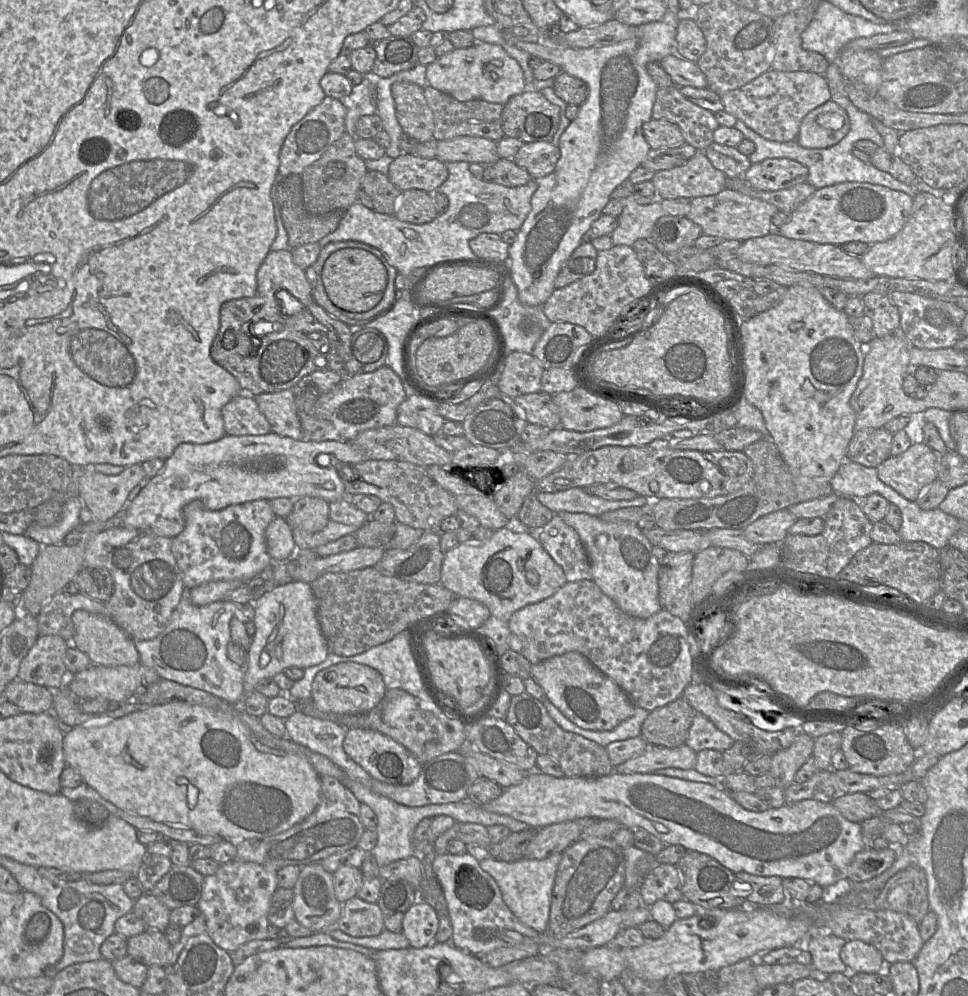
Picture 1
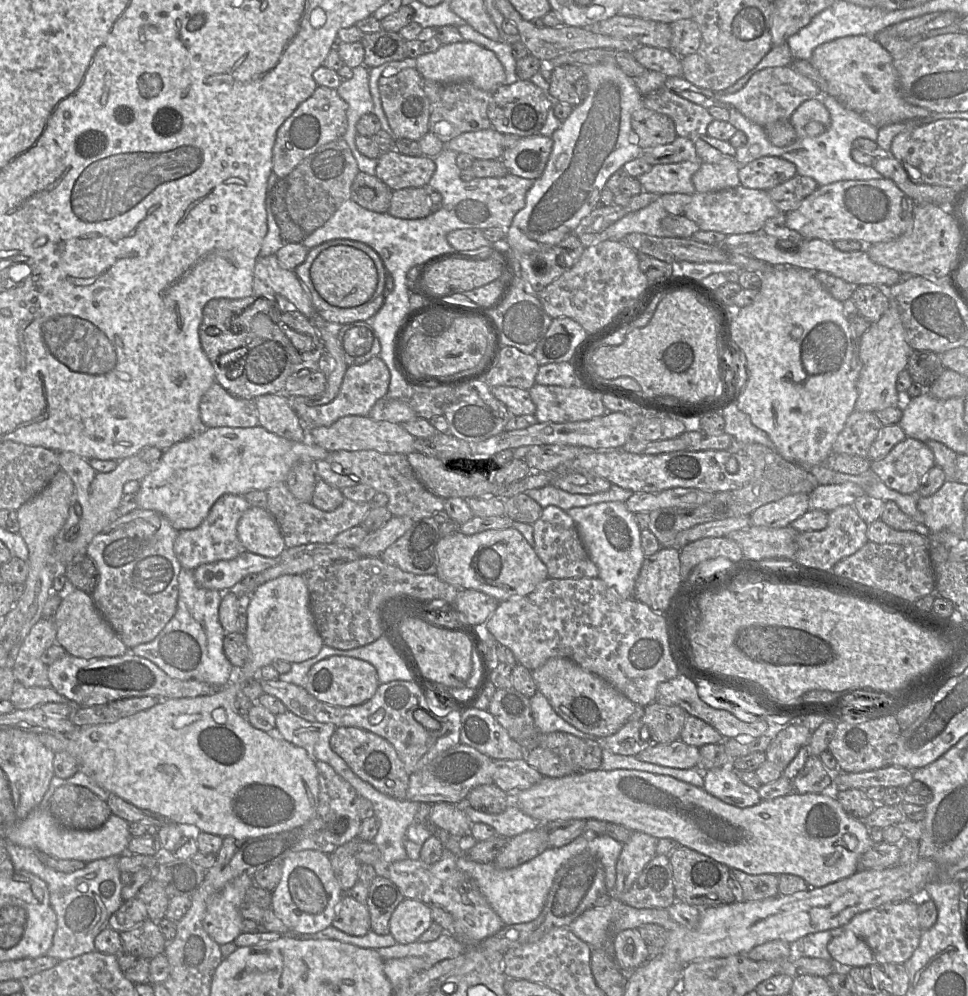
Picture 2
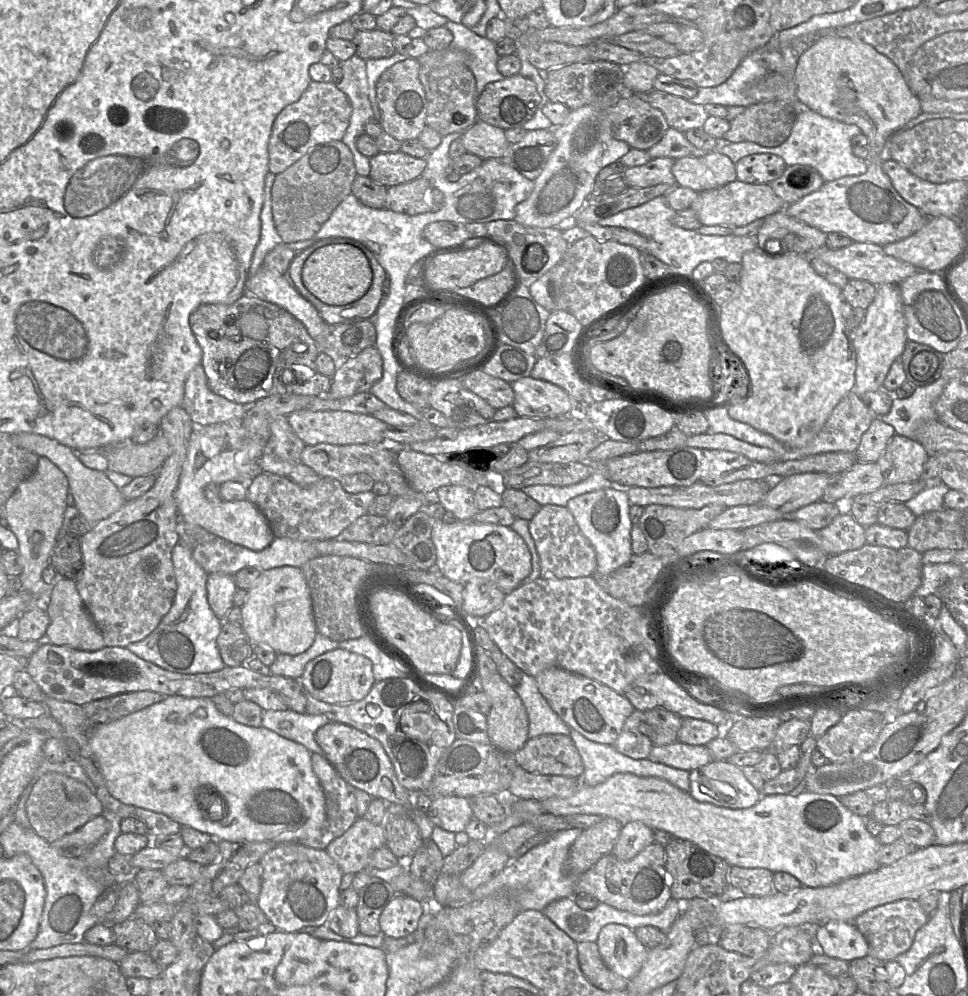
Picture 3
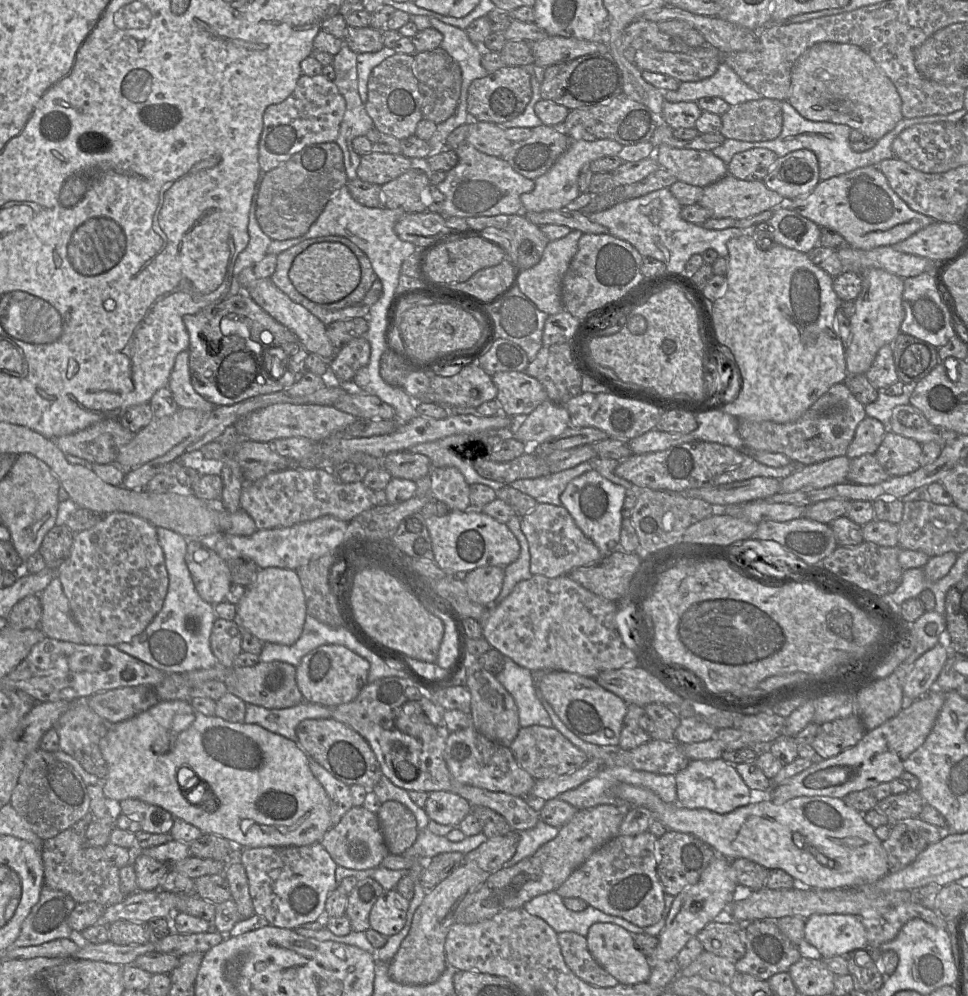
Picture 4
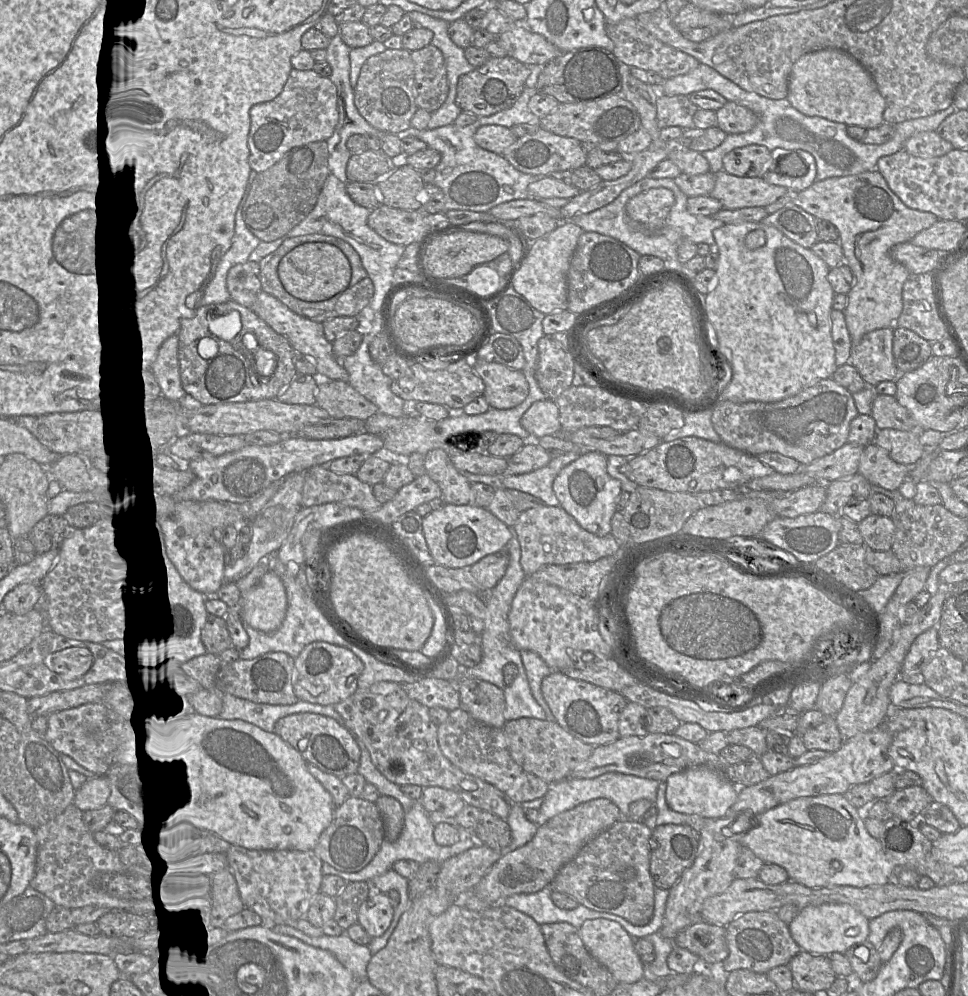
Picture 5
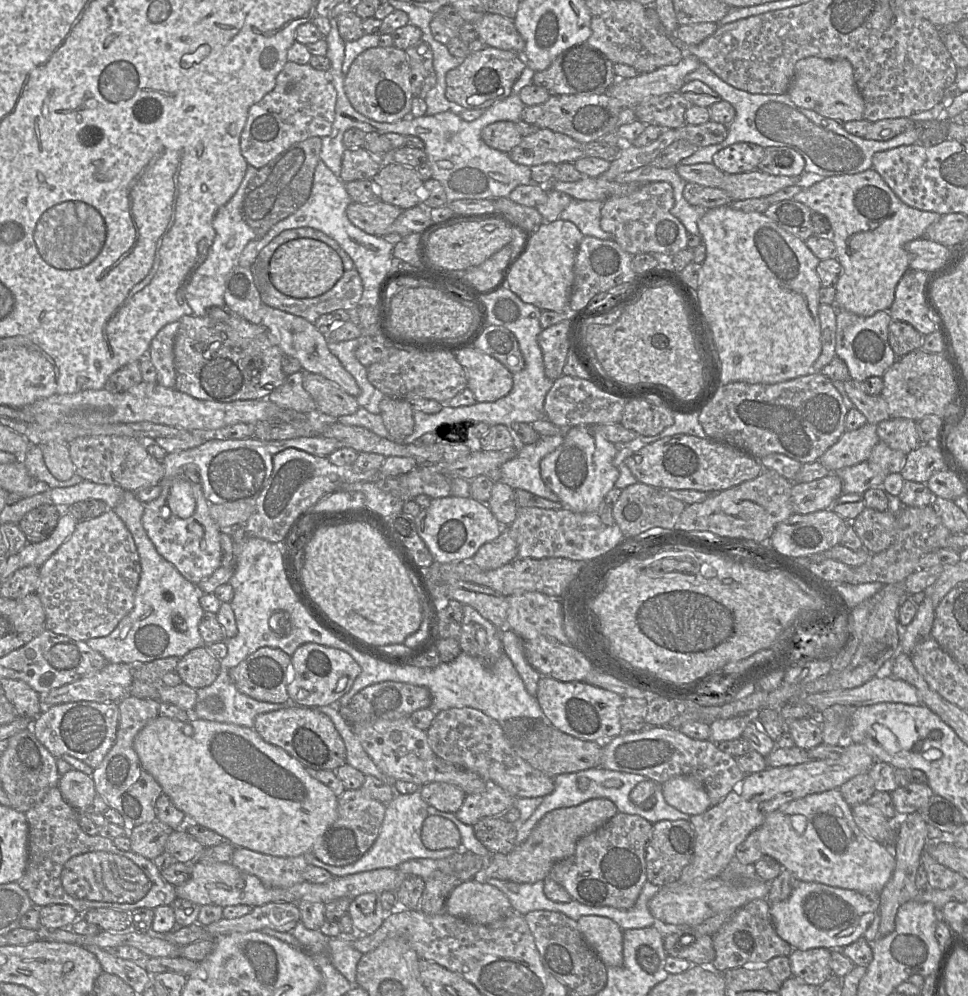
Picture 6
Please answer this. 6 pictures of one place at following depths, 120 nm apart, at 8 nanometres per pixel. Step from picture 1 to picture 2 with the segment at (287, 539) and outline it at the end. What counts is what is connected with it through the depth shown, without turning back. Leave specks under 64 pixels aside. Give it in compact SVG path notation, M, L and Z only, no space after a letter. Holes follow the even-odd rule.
M250 506L238 522L237 534L246 551L254 554L278 558L286 549L277 521L264 508Z

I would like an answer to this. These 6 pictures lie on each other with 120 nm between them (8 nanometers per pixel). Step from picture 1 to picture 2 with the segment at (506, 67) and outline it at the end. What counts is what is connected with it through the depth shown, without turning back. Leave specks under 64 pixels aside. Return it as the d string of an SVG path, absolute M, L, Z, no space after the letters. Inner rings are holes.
M462 41L442 45L437 51L422 54L415 60L416 69L424 79L440 83L468 81L490 93L501 85L505 85L505 69L496 54L474 42Z

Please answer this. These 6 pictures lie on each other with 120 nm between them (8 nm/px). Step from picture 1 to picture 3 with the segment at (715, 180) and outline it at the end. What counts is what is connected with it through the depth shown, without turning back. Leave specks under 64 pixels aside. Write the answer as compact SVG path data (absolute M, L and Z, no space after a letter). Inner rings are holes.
M654 158L644 165L626 168L622 176L628 188L677 185L672 174L674 161L672 158Z

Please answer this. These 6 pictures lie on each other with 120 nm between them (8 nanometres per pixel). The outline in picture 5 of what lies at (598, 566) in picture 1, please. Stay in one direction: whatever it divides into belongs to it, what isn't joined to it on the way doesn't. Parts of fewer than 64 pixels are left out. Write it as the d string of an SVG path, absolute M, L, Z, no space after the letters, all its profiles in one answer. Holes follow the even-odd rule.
M597 451L582 454L559 472L553 482L553 491L559 506L583 529L597 536L611 533L611 519L617 511L617 497L622 489L620 481L607 472L607 456Z

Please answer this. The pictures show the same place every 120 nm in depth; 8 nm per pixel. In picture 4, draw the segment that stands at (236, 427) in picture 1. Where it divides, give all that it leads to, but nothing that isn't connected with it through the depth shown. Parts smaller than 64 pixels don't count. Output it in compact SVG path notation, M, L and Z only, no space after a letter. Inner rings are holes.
M184 350L177 355L170 374L169 387L180 408L210 413L216 407L199 395L191 384L188 350Z

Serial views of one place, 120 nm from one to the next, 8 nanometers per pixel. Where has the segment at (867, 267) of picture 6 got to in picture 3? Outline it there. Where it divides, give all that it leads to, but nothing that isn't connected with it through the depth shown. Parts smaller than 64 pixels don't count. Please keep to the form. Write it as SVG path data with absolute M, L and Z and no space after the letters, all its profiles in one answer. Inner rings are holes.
M869 161L864 174L824 182L818 190L785 205L784 211L822 232L842 232L853 242L884 246L903 240L920 230L930 217L901 197L881 164ZM897 284L875 285L874 300L866 309L863 322L854 332L854 349L857 357L855 385L852 389L857 396L869 391L883 389L884 380L894 361L899 359L907 343L906 318Z

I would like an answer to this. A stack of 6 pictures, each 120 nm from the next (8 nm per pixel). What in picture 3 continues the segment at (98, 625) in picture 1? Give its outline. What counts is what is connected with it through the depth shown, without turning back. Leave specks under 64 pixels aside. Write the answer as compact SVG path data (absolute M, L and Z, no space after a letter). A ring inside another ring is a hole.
M61 577L52 588L49 606L46 610L50 623L45 638L57 646L69 646L82 651L97 651L104 647L104 639L87 612L77 591L75 581Z

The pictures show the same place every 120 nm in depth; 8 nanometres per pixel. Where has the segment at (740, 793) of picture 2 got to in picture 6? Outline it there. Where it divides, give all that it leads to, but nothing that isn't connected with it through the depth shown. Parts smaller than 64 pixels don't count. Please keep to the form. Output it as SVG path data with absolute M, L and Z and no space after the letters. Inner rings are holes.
M676 776L662 784L665 801L689 816L708 810L712 804L703 784L689 776Z

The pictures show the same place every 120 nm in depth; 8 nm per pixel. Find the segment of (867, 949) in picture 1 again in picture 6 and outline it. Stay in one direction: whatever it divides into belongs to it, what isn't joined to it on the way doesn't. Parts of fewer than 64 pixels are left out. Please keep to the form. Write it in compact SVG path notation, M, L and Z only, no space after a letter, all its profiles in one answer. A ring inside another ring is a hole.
M797 879L788 898L770 903L770 913L777 935L789 943L793 950L832 950L842 949L862 937L874 917L879 914L879 903L877 896Z

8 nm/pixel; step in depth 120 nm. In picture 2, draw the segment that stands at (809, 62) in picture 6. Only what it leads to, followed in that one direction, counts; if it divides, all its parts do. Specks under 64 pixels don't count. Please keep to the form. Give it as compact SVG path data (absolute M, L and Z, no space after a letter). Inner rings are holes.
M846 36L823 43L814 49L809 62L833 86L834 98L878 129L931 115L928 109L910 104L902 98L894 59L874 37Z

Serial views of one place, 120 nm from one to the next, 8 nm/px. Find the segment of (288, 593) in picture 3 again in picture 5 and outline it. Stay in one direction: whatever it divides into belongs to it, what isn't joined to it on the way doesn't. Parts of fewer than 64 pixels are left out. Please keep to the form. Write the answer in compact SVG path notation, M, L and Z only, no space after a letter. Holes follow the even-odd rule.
M268 571L243 595L240 617L252 628L270 633L281 626L287 606L286 589L281 578L275 572Z

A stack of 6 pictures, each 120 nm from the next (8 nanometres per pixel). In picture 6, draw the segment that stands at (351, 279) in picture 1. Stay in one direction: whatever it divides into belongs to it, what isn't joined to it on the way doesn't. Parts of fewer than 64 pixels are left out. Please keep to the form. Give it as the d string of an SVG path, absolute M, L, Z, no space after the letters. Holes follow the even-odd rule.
M312 238L290 240L277 248L270 260L273 285L294 298L313 298L330 290L344 273L338 253L326 243Z

